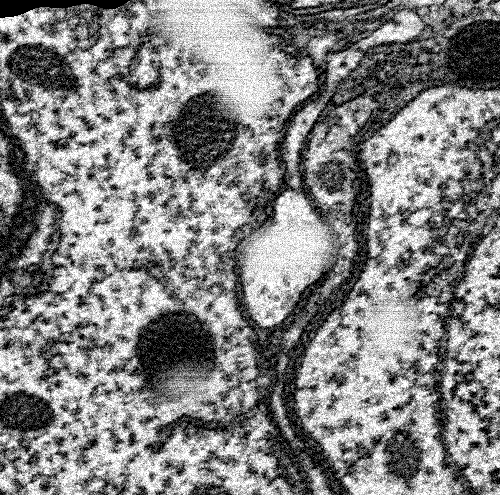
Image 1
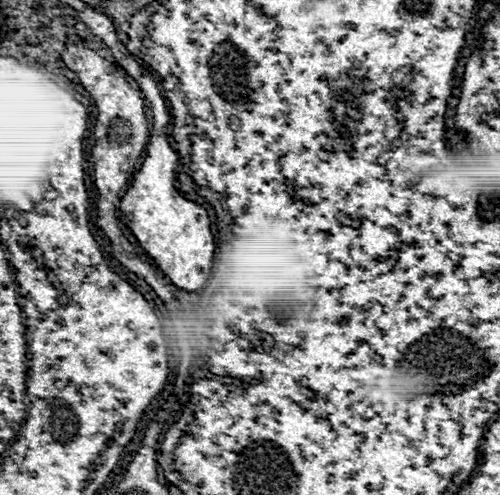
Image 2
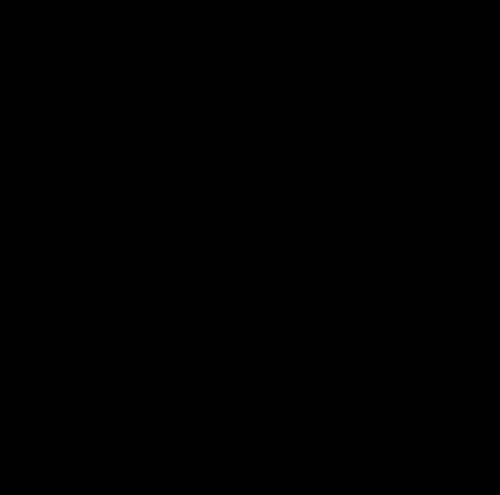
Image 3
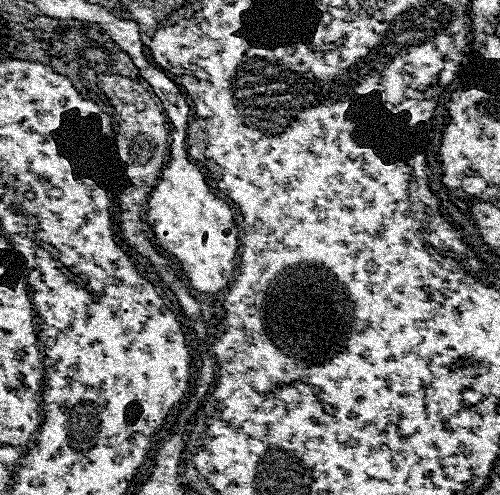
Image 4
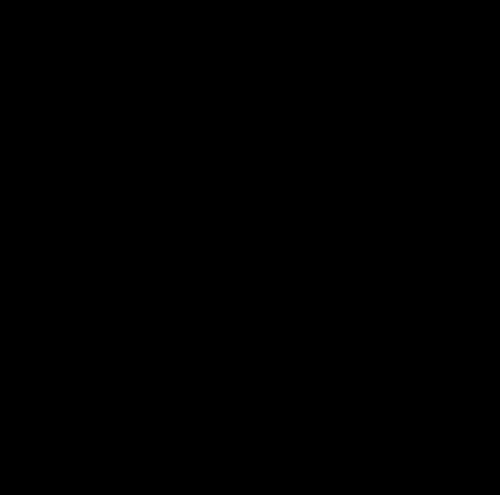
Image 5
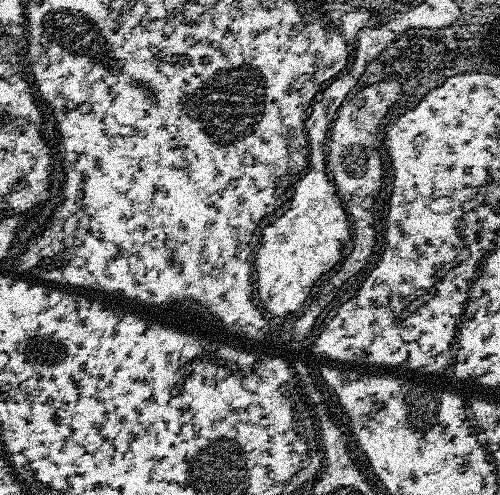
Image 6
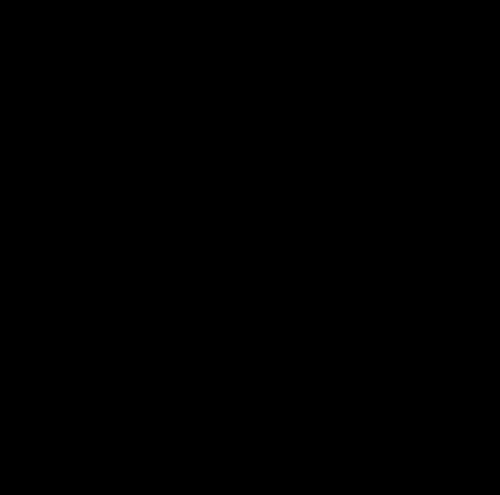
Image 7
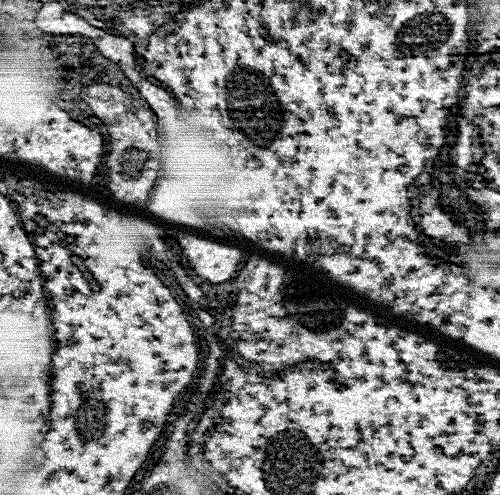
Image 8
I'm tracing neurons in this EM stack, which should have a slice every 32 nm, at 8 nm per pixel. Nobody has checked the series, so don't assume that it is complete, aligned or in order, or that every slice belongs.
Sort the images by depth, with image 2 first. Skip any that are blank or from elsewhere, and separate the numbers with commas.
2, 8, 1, 6, 4

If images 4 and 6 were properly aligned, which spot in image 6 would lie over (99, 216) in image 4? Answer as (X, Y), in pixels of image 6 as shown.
(396, 231)

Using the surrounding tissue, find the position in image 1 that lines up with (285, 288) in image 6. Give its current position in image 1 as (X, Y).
(271, 300)

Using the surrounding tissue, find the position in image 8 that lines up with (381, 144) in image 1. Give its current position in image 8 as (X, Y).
(80, 139)

